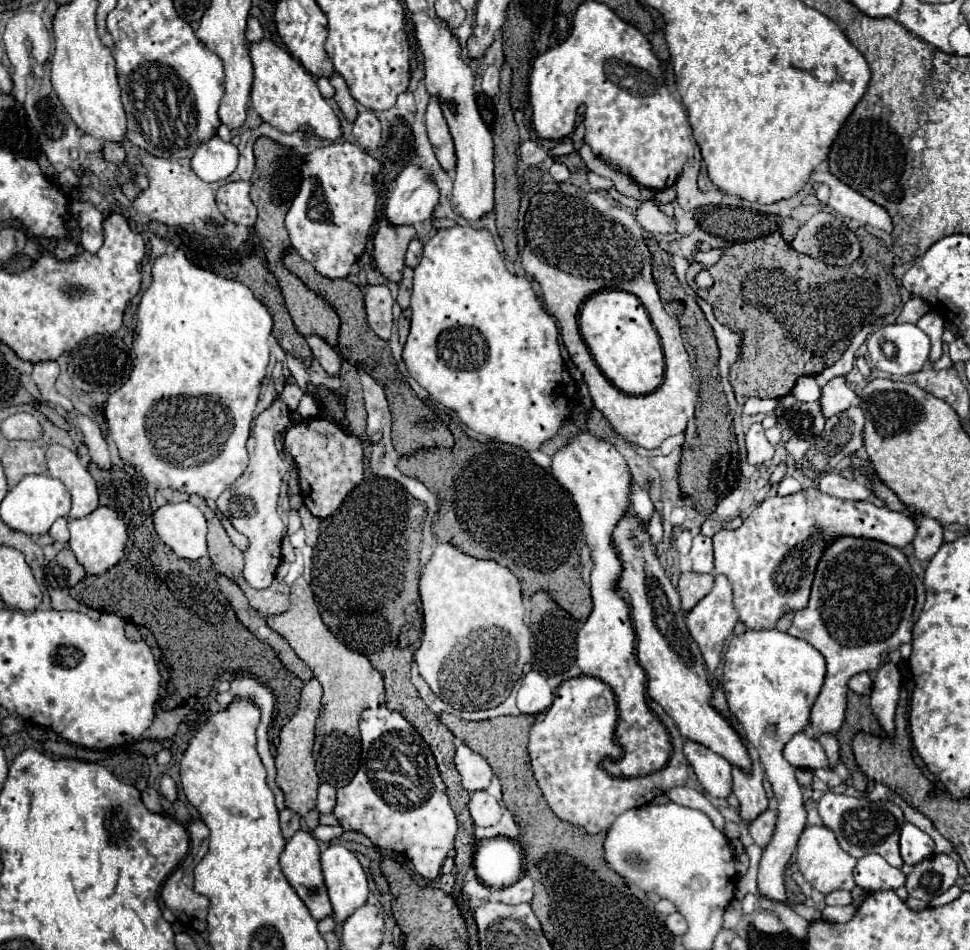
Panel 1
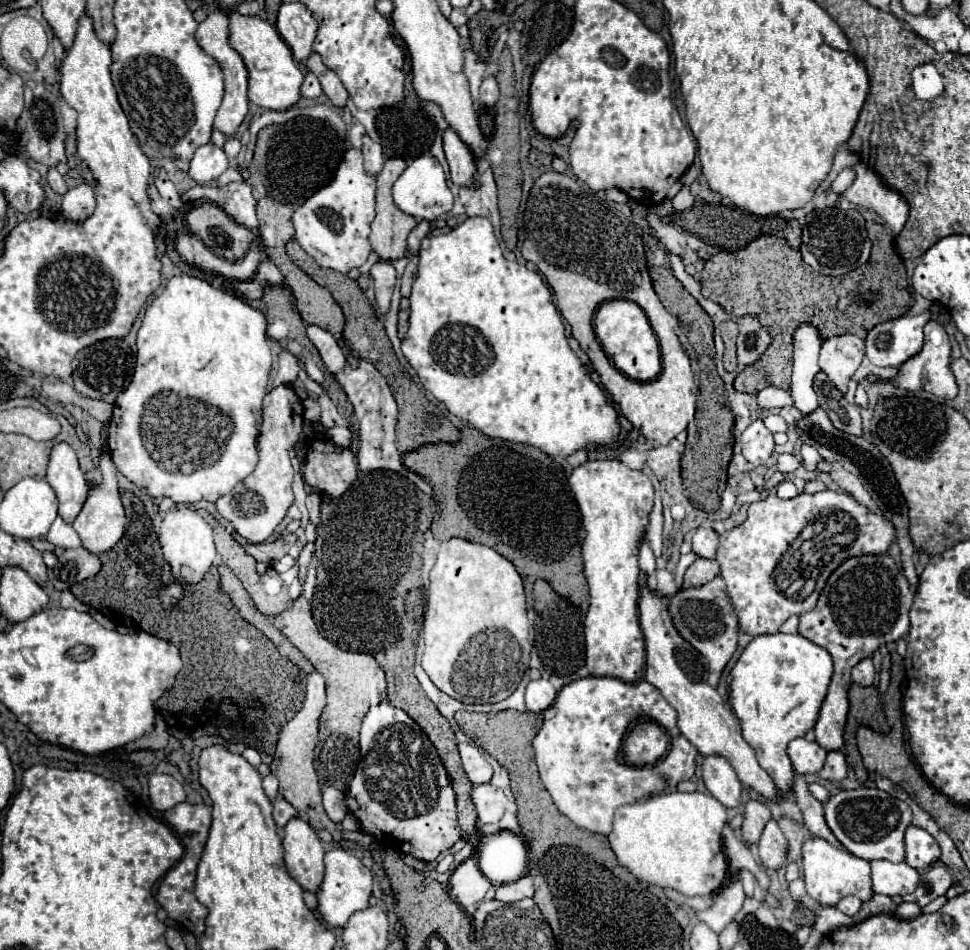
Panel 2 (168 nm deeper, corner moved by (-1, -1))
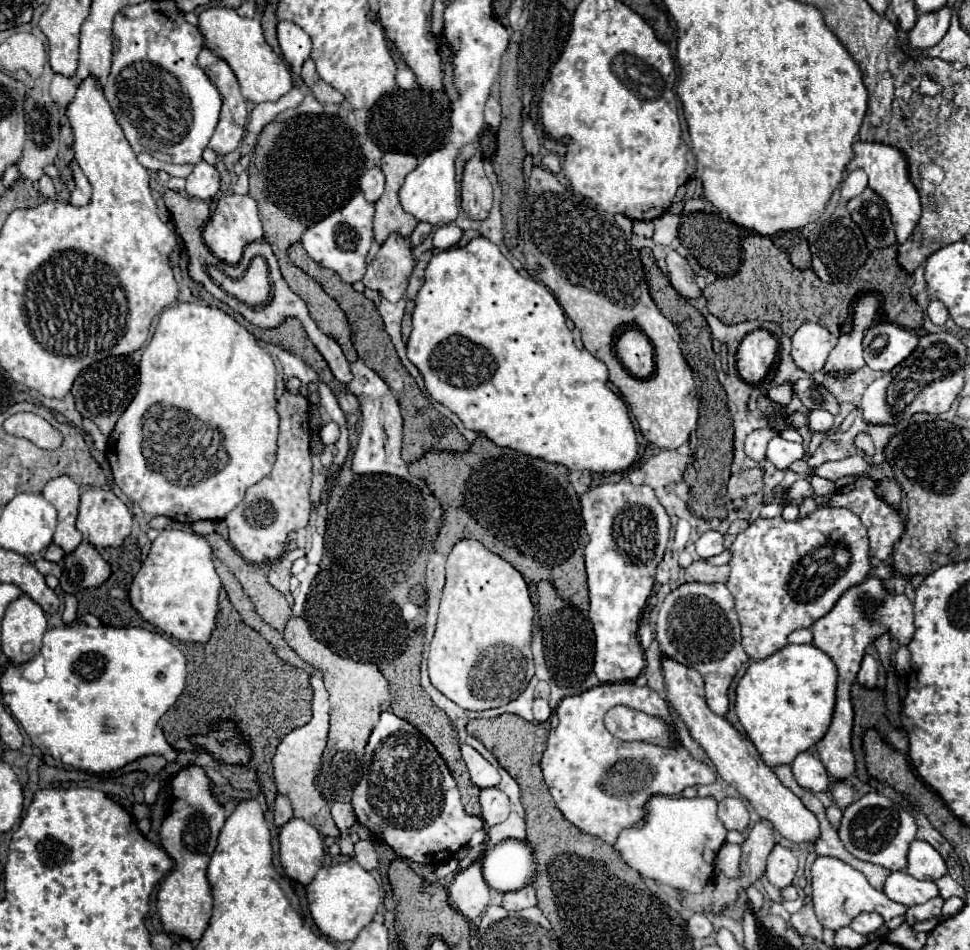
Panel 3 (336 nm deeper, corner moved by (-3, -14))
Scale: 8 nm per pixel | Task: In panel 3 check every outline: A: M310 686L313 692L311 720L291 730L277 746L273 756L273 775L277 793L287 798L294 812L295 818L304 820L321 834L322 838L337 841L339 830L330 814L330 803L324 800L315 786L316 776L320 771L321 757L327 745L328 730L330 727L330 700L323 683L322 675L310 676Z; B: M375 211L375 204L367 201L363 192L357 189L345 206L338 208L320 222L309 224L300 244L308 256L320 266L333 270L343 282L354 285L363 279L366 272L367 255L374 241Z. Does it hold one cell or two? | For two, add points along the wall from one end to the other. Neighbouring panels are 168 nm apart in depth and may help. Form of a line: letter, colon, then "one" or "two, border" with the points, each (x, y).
A: one
B: one

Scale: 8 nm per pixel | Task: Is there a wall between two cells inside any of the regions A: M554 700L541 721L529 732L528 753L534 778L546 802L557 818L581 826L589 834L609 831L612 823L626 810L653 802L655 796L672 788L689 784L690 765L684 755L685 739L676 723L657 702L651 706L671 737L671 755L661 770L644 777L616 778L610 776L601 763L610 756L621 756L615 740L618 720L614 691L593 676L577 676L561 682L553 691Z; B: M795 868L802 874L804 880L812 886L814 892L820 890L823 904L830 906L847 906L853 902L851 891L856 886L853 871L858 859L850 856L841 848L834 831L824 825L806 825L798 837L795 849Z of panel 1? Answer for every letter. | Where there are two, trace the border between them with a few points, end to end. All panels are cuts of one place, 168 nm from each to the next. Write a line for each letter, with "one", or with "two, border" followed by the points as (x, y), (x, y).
A: one
B: two, border (850, 891), (834, 889), (822, 896)

